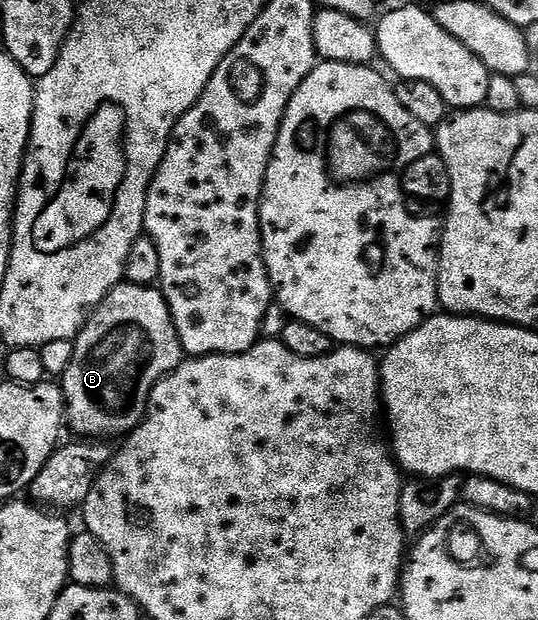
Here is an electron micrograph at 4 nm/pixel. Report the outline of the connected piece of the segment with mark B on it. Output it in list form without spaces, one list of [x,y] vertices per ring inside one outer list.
[[[120,284],[108,292],[103,303],[92,310],[87,323],[73,339],[73,360],[61,379],[63,403],[67,405],[66,425],[83,440],[112,440],[126,436],[143,421],[151,389],[185,360],[183,345],[171,319],[162,289],[155,286]]]

